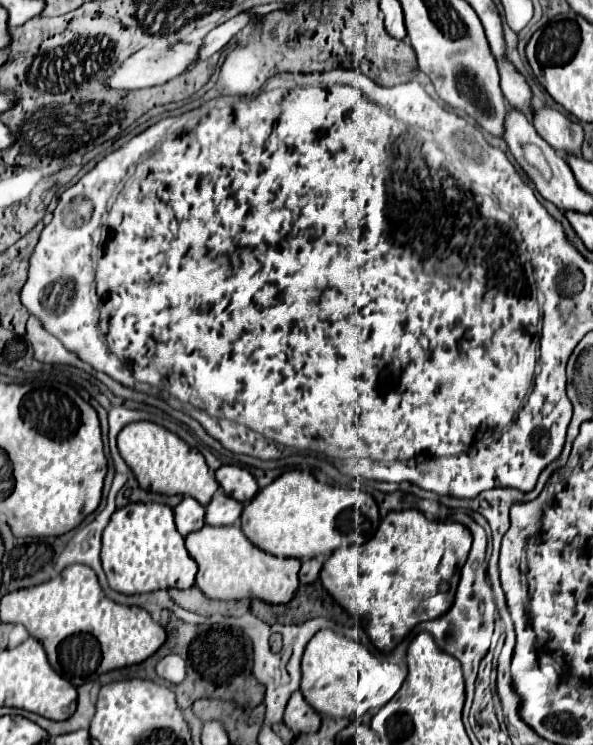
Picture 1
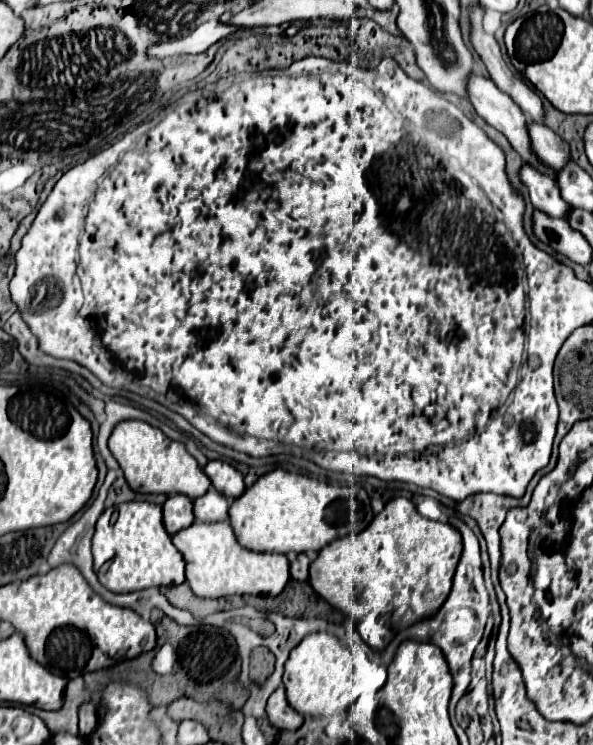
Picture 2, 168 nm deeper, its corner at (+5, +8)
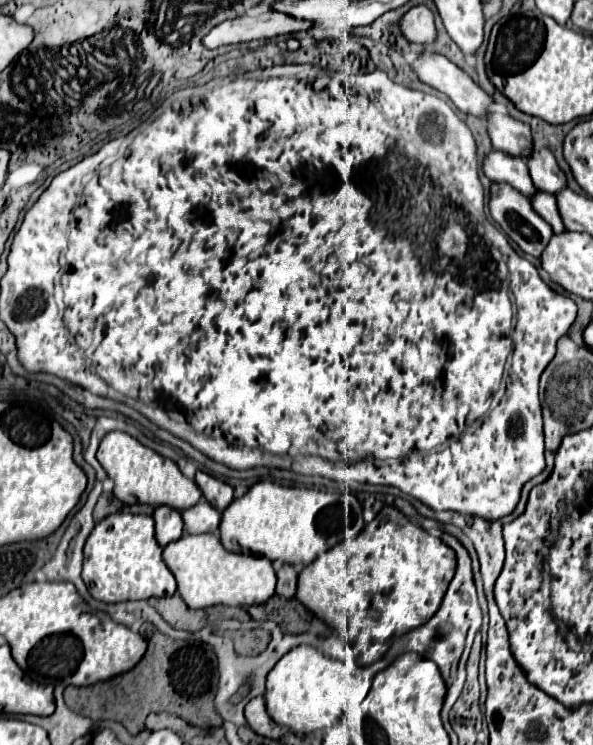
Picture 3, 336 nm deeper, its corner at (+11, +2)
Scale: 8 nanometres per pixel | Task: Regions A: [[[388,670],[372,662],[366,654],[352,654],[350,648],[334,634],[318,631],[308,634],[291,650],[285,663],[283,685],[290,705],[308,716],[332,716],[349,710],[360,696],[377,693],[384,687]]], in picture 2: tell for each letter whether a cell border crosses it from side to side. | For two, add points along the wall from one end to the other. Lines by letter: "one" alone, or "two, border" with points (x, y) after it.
A: one

